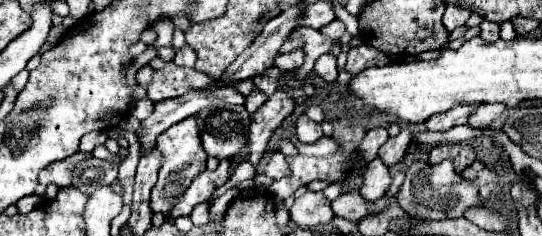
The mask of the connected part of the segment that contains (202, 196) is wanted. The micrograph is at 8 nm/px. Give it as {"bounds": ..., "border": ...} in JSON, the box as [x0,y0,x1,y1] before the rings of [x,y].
{"bounds":[173,159,231,219],"border":[[[223,159],[215,171],[207,171],[207,169],[205,169],[203,173],[199,173],[199,175],[193,179],[191,187],[185,191],[185,195],[177,201],[177,207],[173,209],[173,219],[181,217],[181,215],[189,215],[191,209],[193,209],[197,203],[201,203],[201,201],[205,201],[205,199],[211,199],[213,193],[227,183],[229,165],[231,165],[231,161],[229,161],[229,159]]]}

